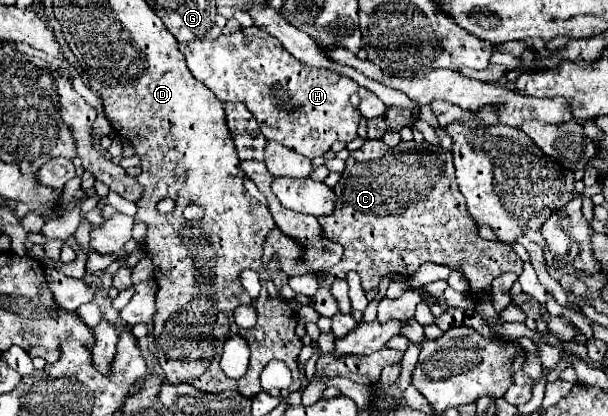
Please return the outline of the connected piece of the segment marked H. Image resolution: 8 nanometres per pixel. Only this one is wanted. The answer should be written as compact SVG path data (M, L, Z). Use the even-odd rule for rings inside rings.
M248 27L232 35L220 35L214 41L190 41L184 55L190 73L198 81L206 83L218 99L222 99L224 103L238 101L248 107L268 141L276 141L308 159L314 159L318 155L324 155L334 141L352 141L356 137L360 111L350 105L350 95L358 91L358 85L338 73L302 65L302 61L294 59L274 35L266 33L260 27Z

